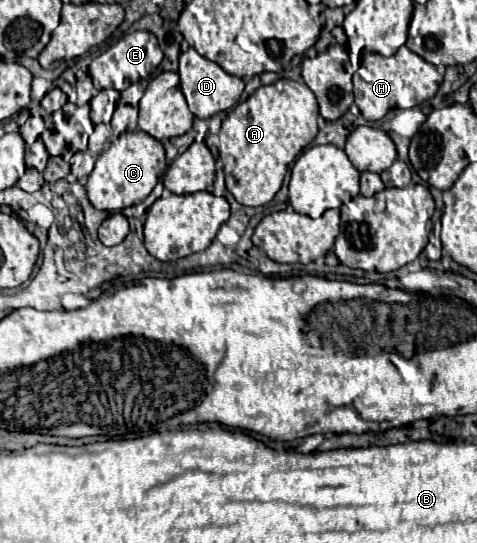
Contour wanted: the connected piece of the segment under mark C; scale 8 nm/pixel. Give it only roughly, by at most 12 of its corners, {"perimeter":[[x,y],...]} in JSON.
{"perimeter":[[122,133],[86,181],[96,209],[126,209],[150,195],[164,147]]}

